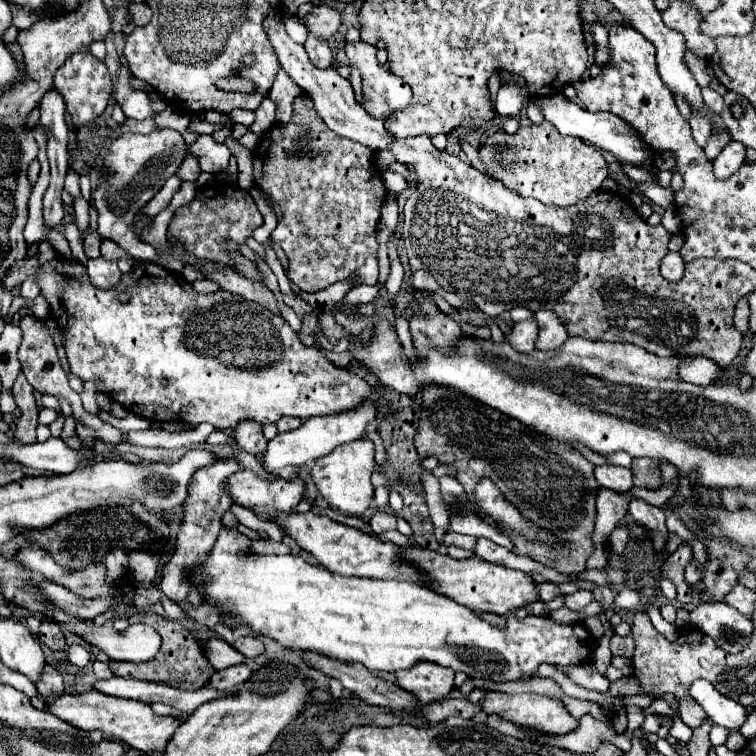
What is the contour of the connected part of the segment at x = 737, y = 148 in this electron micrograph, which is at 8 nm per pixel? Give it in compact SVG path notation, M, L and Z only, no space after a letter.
M729 142L721 154L713 160L713 168L715 168L715 176L717 178L729 178L733 172L739 170L739 166L745 160L745 146L739 142Z

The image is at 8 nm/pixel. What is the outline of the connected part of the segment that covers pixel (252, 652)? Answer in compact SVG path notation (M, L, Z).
M241 636L231 644L235 650L239 650L245 658L255 658L259 654L263 654L263 640L255 638L255 636Z

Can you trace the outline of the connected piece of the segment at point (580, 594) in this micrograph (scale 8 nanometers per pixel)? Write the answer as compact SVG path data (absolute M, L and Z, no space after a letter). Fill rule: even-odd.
M577 590L575 594L565 596L565 606L567 606L569 610L581 610L581 608L587 606L591 600L593 600L593 594L591 594L591 592L587 592L587 590Z

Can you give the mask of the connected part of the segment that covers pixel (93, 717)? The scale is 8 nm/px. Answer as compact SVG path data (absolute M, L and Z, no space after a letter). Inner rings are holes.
M89 690L83 694L63 694L63 696L49 696L47 698L47 710L61 720L91 732L91 730L101 730L105 736L111 736L115 740L121 740L123 744L139 750L139 752L165 752L165 746L173 738L175 730L183 720L173 718L173 716L157 716L149 704L137 702L137 700L127 700L127 698L113 698L105 696L97 690Z

